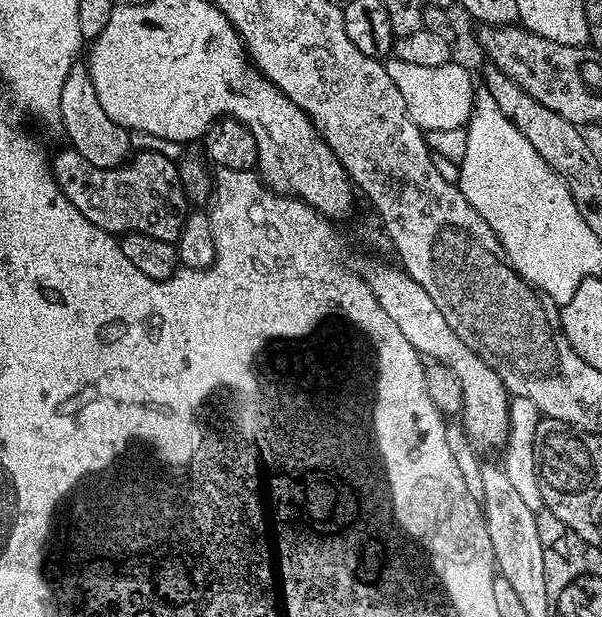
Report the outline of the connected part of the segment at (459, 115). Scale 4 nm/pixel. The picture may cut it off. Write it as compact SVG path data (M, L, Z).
M395 56L389 57L386 65L390 80L394 80L394 84L398 84L398 92L402 92L406 112L421 131L467 127L472 116L474 85L466 67L456 66L455 61L450 61L438 68L425 68L419 64L406 64Z

